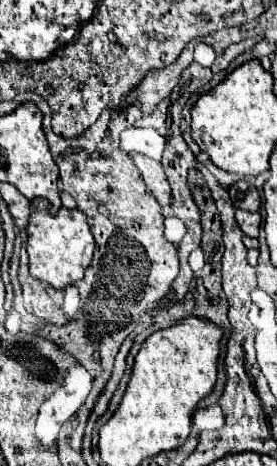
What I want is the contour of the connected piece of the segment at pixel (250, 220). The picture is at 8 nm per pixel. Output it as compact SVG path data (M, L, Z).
M241 209L235 211L235 219L241 227L241 231L249 237L257 237L259 235L259 225L261 225L261 215L259 213L245 213Z

